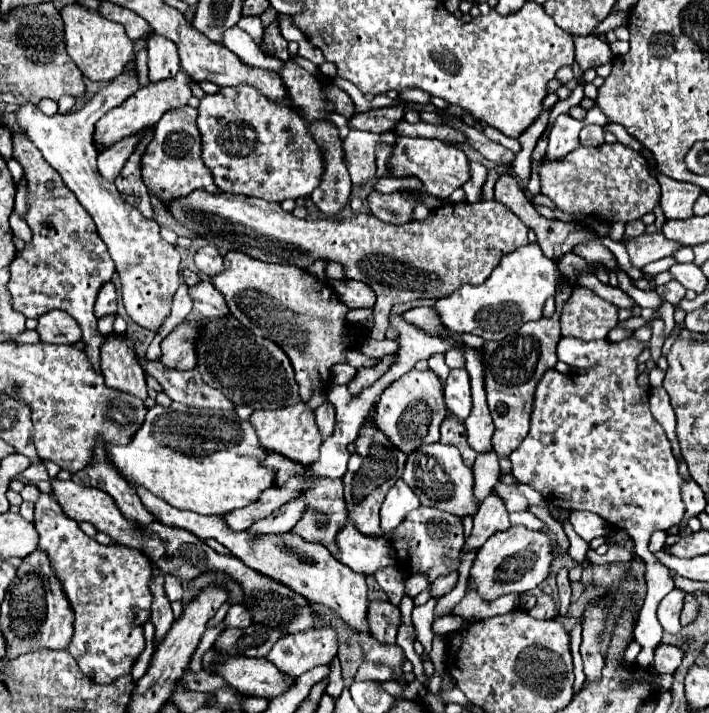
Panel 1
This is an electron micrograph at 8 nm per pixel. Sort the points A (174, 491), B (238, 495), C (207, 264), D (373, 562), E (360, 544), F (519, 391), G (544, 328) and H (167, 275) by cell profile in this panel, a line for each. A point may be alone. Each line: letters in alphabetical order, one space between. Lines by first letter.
A B
C
D E
F G
H

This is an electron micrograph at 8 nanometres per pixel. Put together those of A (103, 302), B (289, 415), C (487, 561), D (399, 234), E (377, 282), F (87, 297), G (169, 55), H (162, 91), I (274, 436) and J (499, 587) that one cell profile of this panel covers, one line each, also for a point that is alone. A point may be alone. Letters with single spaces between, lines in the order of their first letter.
A
B I
C J
D E
F
G
H

